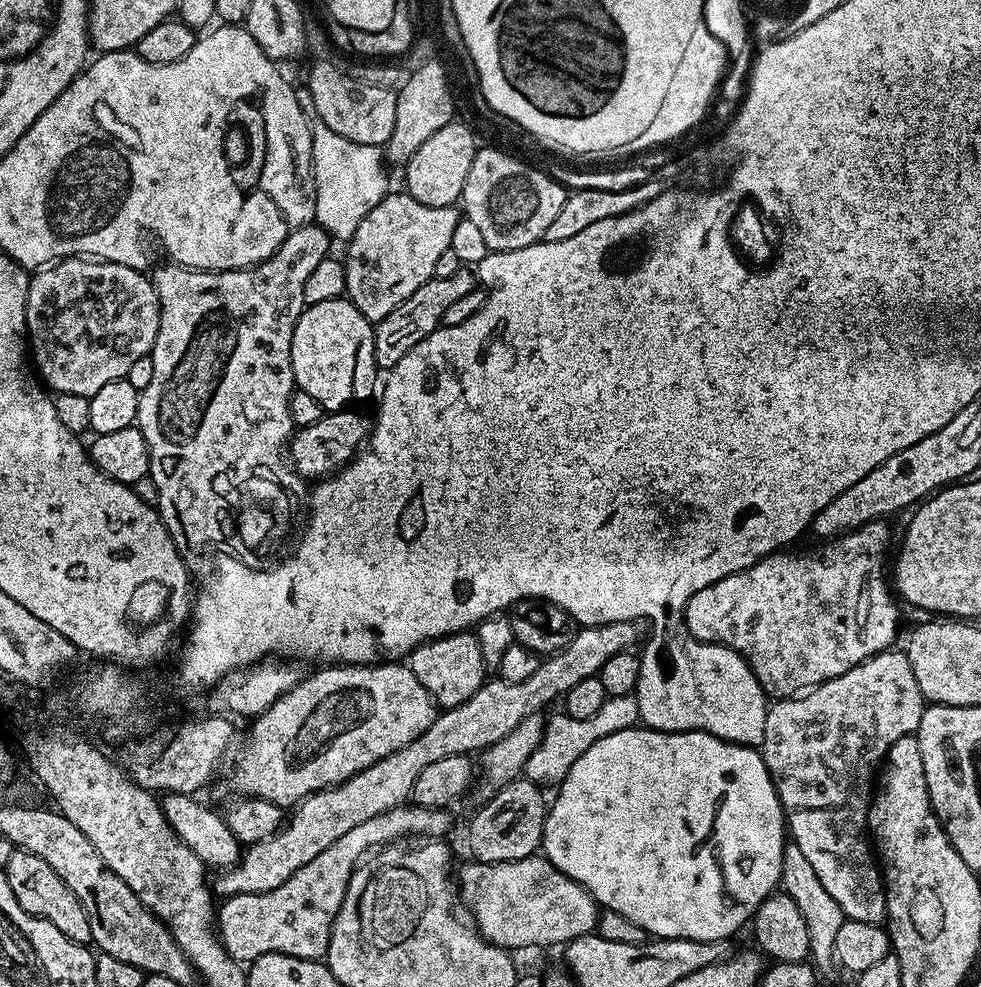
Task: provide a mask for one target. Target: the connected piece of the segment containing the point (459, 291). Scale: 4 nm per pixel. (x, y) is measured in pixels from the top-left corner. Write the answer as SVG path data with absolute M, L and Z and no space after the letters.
M462 266L454 274L450 274L450 278L433 276L431 280L418 286L418 290L414 290L414 294L406 298L406 302L394 306L394 310L390 310L386 318L375 321L374 358L377 369L390 370L398 366L400 359L405 354L410 354L410 350L414 350L414 346L418 346L422 338L434 334L434 330L443 325L447 308L455 300L470 294L470 290L474 290L477 286L477 273L471 267Z

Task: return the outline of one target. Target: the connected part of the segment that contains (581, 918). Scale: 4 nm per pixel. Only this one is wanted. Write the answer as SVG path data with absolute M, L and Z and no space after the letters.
M543 854L527 856L521 860L514 862L498 862L497 864L482 864L479 862L471 862L472 864L459 865L458 868L458 900L461 905L468 907L467 915L470 917L471 923L475 925L481 936L488 941L489 944L497 944L500 948L509 950L517 950L516 948L548 948L551 944L560 944L566 946L574 938L579 936L587 936L596 927L598 919L598 905L596 900L586 889L578 882L574 882L566 874L562 874L562 870L558 870L555 866L544 857Z

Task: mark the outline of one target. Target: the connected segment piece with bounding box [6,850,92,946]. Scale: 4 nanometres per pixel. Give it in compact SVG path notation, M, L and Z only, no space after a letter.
M17 850L10 858L6 871L10 890L14 890L14 898L18 898L18 906L22 906L26 914L42 918L50 922L50 926L58 926L58 930L62 930L62 934L75 944L92 944L90 921L86 918L86 910L82 910L82 902L74 898L74 890L70 890L70 886L66 886L66 882L62 882L62 878L58 878L49 864L38 858L38 854Z

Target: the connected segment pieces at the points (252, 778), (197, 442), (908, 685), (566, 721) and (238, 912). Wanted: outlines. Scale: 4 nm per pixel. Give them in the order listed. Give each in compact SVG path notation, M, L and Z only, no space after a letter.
M404 662L378 664L340 664L320 666L313 676L305 675L278 702L251 721L248 737L236 756L232 780L242 796L257 796L281 806L295 806L311 792L332 788L354 774L366 770L374 762L402 750L438 715L432 696L414 678Z
M315 222L303 224L298 230L294 230L266 258L262 263L252 268L239 268L229 272L201 272L194 268L181 268L179 264L164 262L161 268L150 272L150 279L156 288L158 302L160 303L160 325L158 326L158 338L154 342L150 353L154 362L154 378L150 378L150 386L140 393L140 405L136 415L136 424L140 432L146 438L150 466L148 475L154 478L154 486L158 486L158 509L166 530L172 535L172 541L180 555L188 558L191 552L204 552L211 544L221 544L229 548L231 555L236 558L252 558L259 552L268 552L288 532L292 524L292 515L300 504L300 499L305 499L305 481L299 472L295 471L291 463L286 462L286 449L289 440L294 435L294 425L290 418L290 398L296 388L296 379L292 369L292 339L294 338L294 326L306 307L304 303L304 291L310 274L318 266L318 262L325 260L330 255L330 246L334 241L321 224Z
M889 650L880 652L876 656L871 656L866 662L846 670L846 674L842 674L838 678L830 678L825 684L819 684L817 688L809 688L803 694L777 699L769 707L766 714L766 730L764 731L762 742L758 745L758 751L766 762L766 770L772 775L772 781L776 787L780 805L784 807L784 819L787 831L790 833L791 843L796 844L798 850L802 850L802 855L809 860L810 866L814 866L814 871L818 873L822 886L826 886L826 890L830 893L830 898L834 898L834 902L838 902L838 906L842 906L847 919L879 925L885 923L888 914L888 899L882 887L881 865L874 855L873 845L866 839L866 833L868 832L868 805L874 795L872 775L878 772L878 769L883 765L890 746L894 746L894 742L898 742L898 738L911 736L919 730L922 714L926 707L924 695L918 686L918 678L914 678L914 670L910 666L907 655L903 651L896 651Z
M635 695L611 697L602 706L602 710L594 714L594 718L570 718L566 714L559 715L547 717L542 742L538 750L530 754L524 767L523 775L541 786L559 786L566 778L570 766L574 766L574 762L578 762L578 758L582 758L582 754L586 754L586 750L590 750L590 746L598 742L598 738L606 738L606 734L614 734L618 730L635 728L640 718Z
M408 807L395 808L354 826L338 842L326 846L318 858L306 862L306 866L290 874L280 886L274 886L274 890L227 897L218 908L218 935L228 954L241 962L251 962L271 952L323 961L328 955L332 923L362 857L373 850L407 841L404 840L407 836L444 838L451 830L452 816L448 808Z

